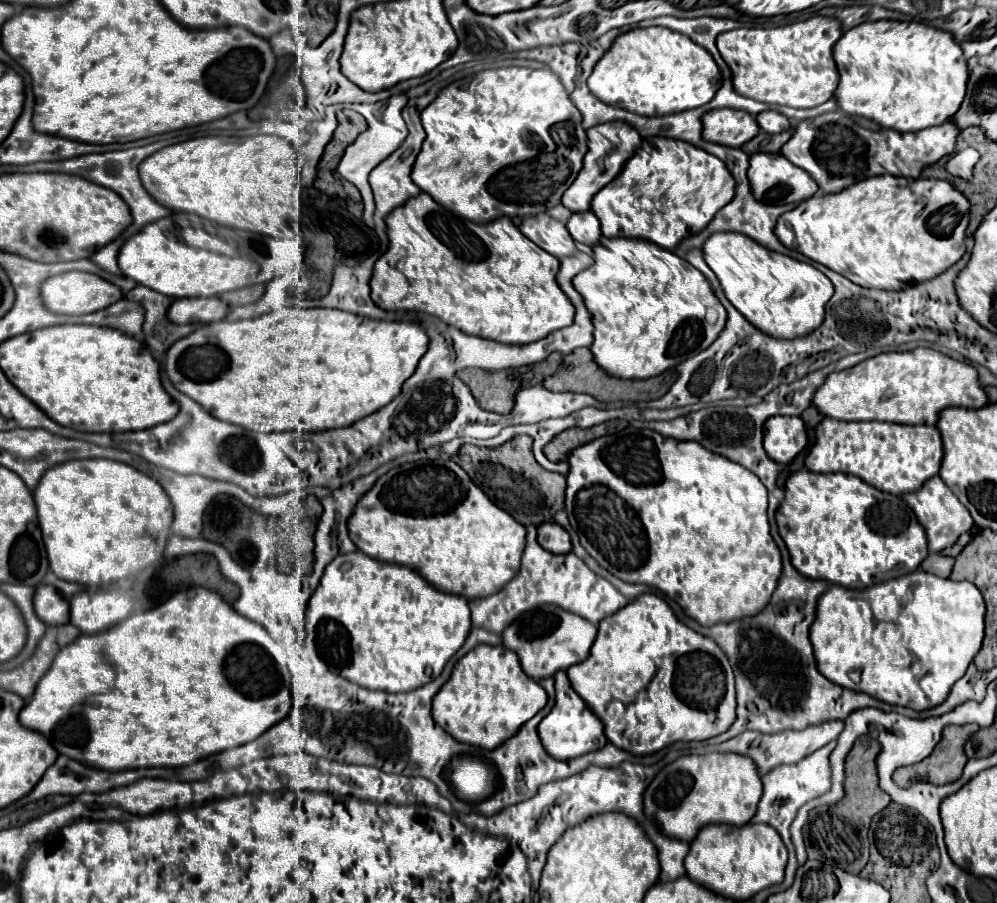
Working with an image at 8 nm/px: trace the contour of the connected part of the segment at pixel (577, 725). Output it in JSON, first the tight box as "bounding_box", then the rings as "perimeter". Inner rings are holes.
{"bounding_box":[538,672,608,760],"perimeter":[[[556,672],[556,704],[550,710],[550,714],[538,724],[538,736],[542,740],[544,750],[556,760],[570,760],[580,754],[588,754],[592,750],[600,750],[608,740],[604,736],[604,724],[592,710],[588,710],[588,704],[574,692],[572,684],[568,682],[566,672]]]}

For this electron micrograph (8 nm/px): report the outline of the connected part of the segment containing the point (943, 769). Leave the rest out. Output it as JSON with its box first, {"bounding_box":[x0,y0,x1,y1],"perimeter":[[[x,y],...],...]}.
{"bounding_box":[894,724,978,786],"perimeter":[[[976,724],[946,726],[942,730],[942,740],[936,744],[934,752],[918,764],[896,770],[894,782],[898,786],[908,786],[918,780],[930,784],[948,784],[958,780],[968,762],[964,754],[964,742],[974,730],[978,730]]]}

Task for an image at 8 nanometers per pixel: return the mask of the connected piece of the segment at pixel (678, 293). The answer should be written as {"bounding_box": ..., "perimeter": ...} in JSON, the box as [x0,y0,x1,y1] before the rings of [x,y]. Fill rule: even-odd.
{"bounding_box":[572,236,726,380],"perimeter":[[[602,236],[600,242],[592,248],[594,250],[594,264],[588,268],[588,270],[582,270],[580,274],[574,276],[572,284],[576,286],[576,290],[584,296],[586,300],[586,308],[590,310],[590,314],[598,314],[600,318],[594,320],[594,344],[590,346],[596,362],[612,376],[618,376],[618,378],[634,378],[634,380],[640,380],[640,378],[650,378],[650,376],[658,376],[660,372],[668,370],[668,368],[674,368],[678,366],[684,358],[692,356],[692,354],[698,354],[702,352],[704,348],[708,348],[716,338],[718,334],[722,332],[724,324],[726,324],[726,310],[722,306],[722,302],[716,298],[710,282],[706,280],[706,276],[696,270],[690,262],[686,262],[684,258],[676,256],[674,252],[670,250],[664,250],[662,246],[656,246],[654,242],[648,242],[648,240],[638,240],[638,238],[606,238]]]}

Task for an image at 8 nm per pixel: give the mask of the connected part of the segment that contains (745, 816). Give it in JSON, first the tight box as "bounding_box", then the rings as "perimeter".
{"bounding_box":[644,754,762,840],"perimeter":[[[686,754],[664,766],[644,792],[644,812],[656,818],[660,830],[678,840],[692,840],[710,822],[744,826],[756,814],[762,798],[762,780],[752,758],[742,754]]]}

